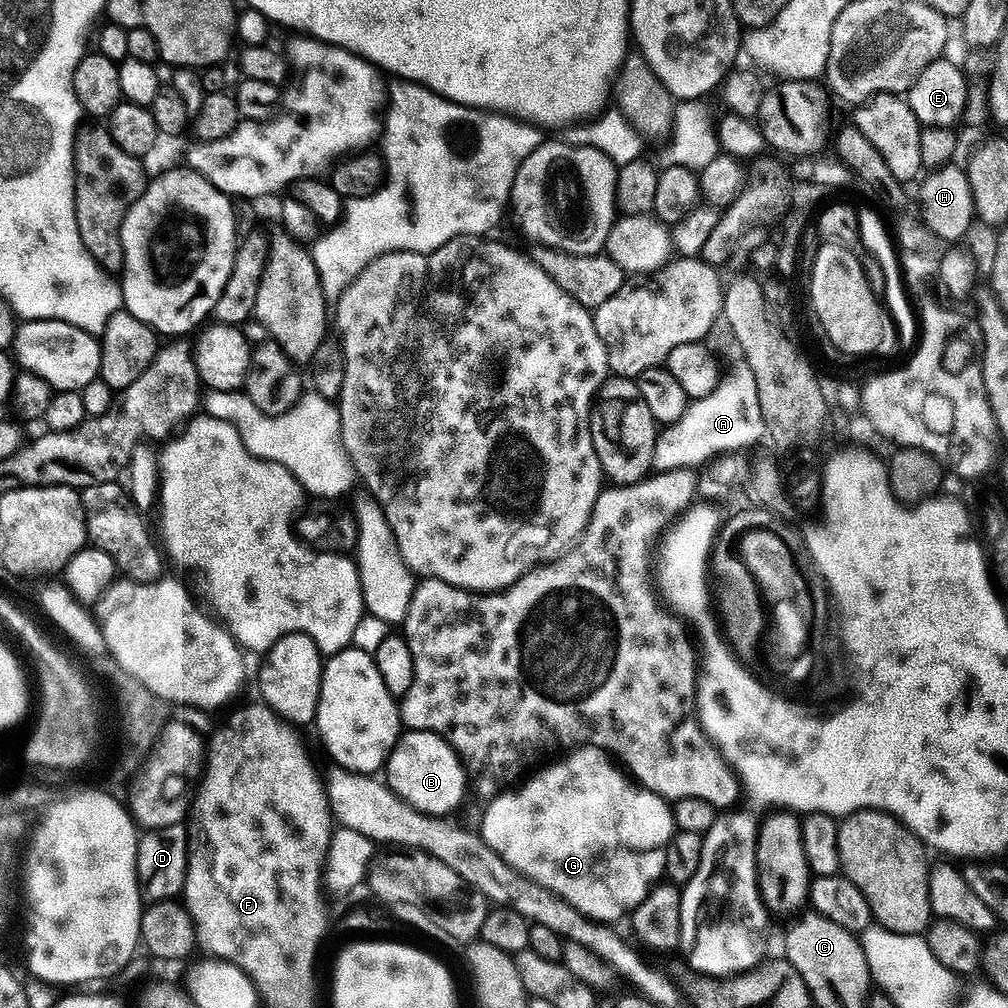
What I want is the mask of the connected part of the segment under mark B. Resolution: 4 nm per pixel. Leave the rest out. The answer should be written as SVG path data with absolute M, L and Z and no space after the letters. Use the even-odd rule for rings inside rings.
M408 730L397 740L388 756L386 783L400 796L428 816L447 817L464 800L466 769L444 738L427 730Z

